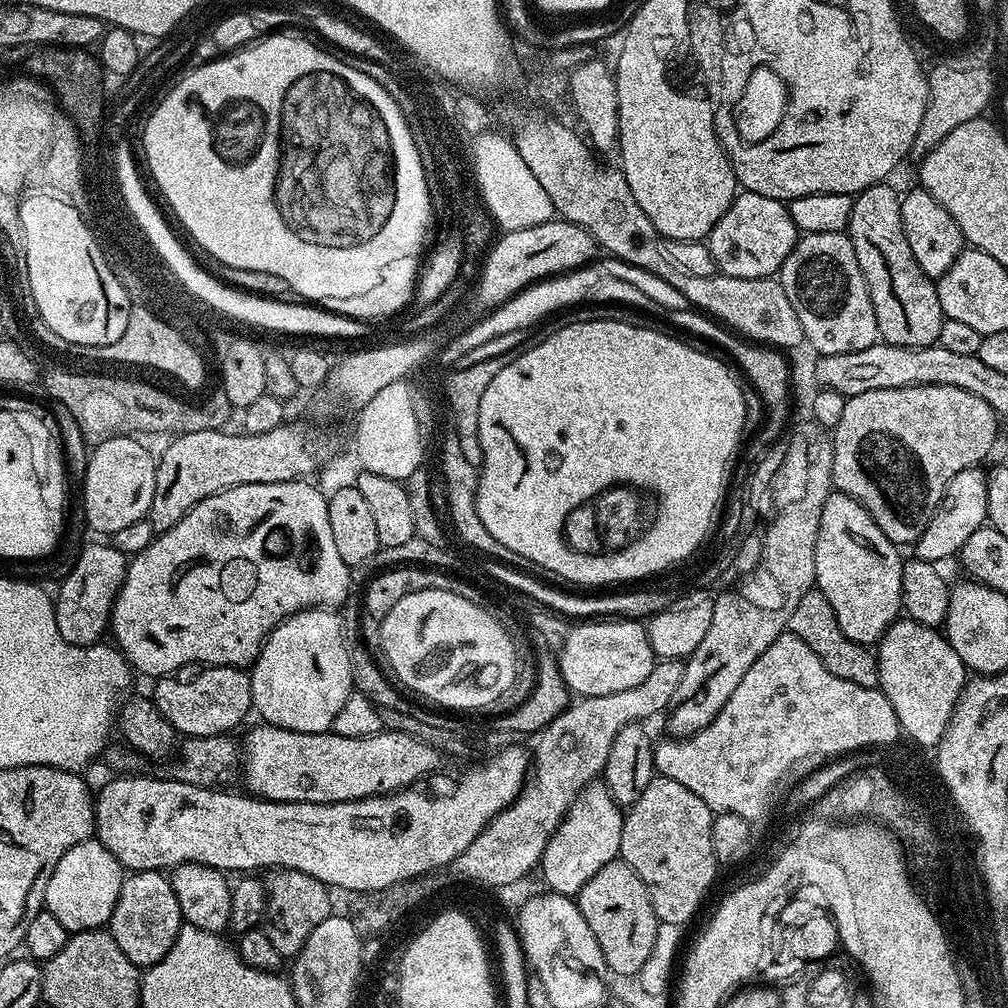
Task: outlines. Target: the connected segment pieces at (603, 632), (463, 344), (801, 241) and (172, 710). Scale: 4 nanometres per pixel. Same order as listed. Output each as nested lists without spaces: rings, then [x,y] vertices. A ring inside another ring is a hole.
[[[612,618],[609,624],[592,624],[596,622],[580,622],[569,631],[563,648],[559,649],[559,661],[562,678],[568,690],[577,697],[601,696],[602,694],[618,694],[622,690],[630,690],[630,686],[638,686],[650,678],[650,670],[658,662],[654,650],[650,646],[648,629],[636,618]]]
[[[609,256],[603,257],[603,259],[591,261],[573,272],[561,273],[559,276],[537,281],[530,287],[524,288],[518,295],[512,296],[511,299],[502,302],[487,314],[481,315],[477,324],[472,324],[465,332],[458,333],[445,348],[443,345],[439,349],[438,360],[440,356],[442,363],[455,366],[458,358],[461,358],[467,351],[477,349],[478,346],[485,345],[491,339],[500,338],[502,334],[509,334],[514,331],[527,333],[539,320],[546,319],[548,315],[551,317],[553,314],[559,314],[583,304],[625,306],[637,310],[649,309],[652,303],[648,296],[635,288],[634,285],[612,276],[612,272],[622,270],[622,266],[618,266],[618,259]]]
[[[847,231],[803,233],[797,239],[796,249],[780,268],[778,279],[786,290],[786,298],[790,298],[798,314],[805,341],[812,344],[820,356],[866,350],[877,343],[878,333],[870,290],[866,286],[866,278],[858,264],[858,254],[854,254],[854,246]]]
[[[189,666],[180,668],[170,676],[161,676],[155,681],[156,689],[150,693],[150,699],[156,705],[156,709],[170,722],[170,726],[176,728],[181,737],[190,736],[222,736],[231,733],[231,728],[236,728],[248,712],[253,711],[252,706],[252,677],[243,668],[231,668],[230,666]]]

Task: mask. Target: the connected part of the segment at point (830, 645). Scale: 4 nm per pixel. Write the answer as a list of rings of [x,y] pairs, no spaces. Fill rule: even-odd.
[[[818,590],[802,594],[802,599],[794,609],[794,614],[790,614],[787,631],[802,638],[802,642],[806,642],[810,650],[814,650],[814,654],[822,658],[822,666],[826,666],[830,674],[838,678],[846,678],[863,688],[876,688],[879,685],[880,670],[877,657],[873,653],[871,656],[868,653],[871,651],[865,645],[854,642],[846,638],[846,634],[842,634],[842,626],[838,626],[834,606],[830,606],[830,602],[826,602],[826,598]]]

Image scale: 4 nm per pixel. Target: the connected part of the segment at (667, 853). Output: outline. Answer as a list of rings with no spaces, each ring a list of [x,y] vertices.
[[[653,775],[650,786],[642,792],[642,798],[627,809],[622,826],[622,842],[619,859],[624,860],[642,878],[646,890],[650,894],[650,902],[654,906],[654,914],[661,924],[687,925],[686,922],[700,908],[704,895],[712,888],[716,880],[716,855],[714,842],[710,842],[712,833],[713,811],[698,794],[694,794],[682,782],[674,782],[674,778]]]

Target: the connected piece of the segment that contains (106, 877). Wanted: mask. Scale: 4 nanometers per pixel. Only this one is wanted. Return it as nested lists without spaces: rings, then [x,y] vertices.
[[[93,838],[78,842],[78,846],[70,846],[70,850],[58,858],[58,866],[54,866],[50,882],[46,882],[44,908],[54,914],[70,934],[104,928],[114,914],[125,875],[126,869],[114,854],[110,854],[110,850],[106,850],[106,846],[102,846],[100,840]]]

